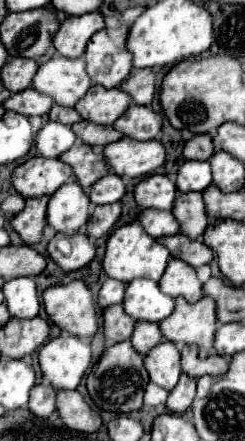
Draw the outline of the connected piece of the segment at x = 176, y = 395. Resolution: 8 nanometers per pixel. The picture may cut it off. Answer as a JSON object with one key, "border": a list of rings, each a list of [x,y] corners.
{"border":[[[182,373],[178,385],[176,385],[176,387],[170,391],[170,395],[168,395],[166,407],[168,407],[172,413],[184,413],[186,409],[192,407],[194,397],[196,397],[196,381],[194,381],[194,377]]]}

